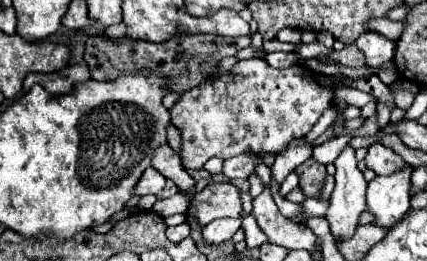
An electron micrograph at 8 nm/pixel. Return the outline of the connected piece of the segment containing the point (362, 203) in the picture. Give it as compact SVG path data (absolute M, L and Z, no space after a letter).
M348 146L334 162L336 186L330 196L326 220L336 240L350 238L358 226L358 216L366 210L366 180L358 170L354 150Z

